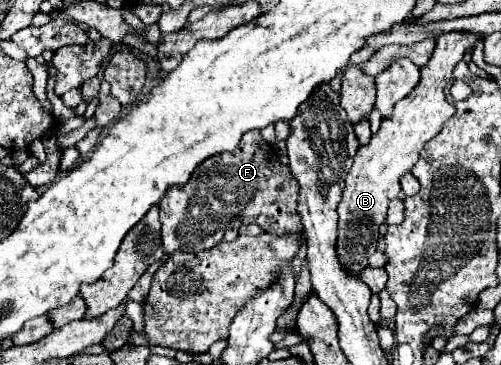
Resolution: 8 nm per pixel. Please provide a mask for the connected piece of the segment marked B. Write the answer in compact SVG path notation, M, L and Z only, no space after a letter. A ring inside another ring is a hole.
M445 32L435 38L435 50L429 62L421 68L421 80L409 96L399 100L393 108L393 116L383 118L381 128L371 136L371 142L359 146L355 162L347 174L343 198L337 206L339 214L339 240L337 254L341 264L351 272L359 274L367 266L367 254L377 250L379 226L385 222L389 202L401 192L399 180L411 172L417 156L427 140L431 140L441 126L455 114L455 106L447 100L445 88L453 84L453 68L463 60L465 52L475 48L485 34L475 32Z

